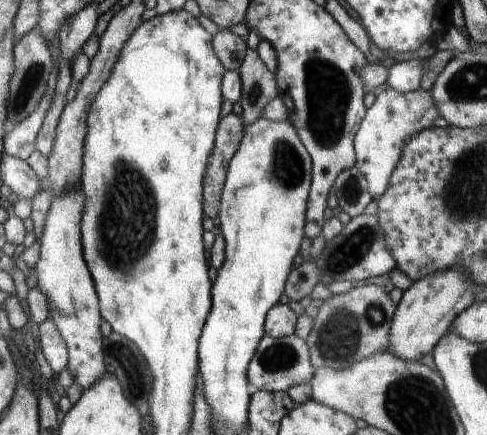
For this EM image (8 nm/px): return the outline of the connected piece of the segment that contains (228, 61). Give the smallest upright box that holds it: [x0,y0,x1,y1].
[213,29,247,71]

